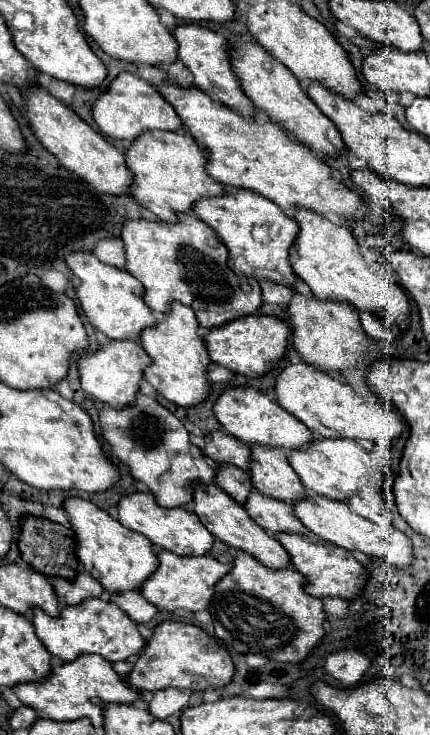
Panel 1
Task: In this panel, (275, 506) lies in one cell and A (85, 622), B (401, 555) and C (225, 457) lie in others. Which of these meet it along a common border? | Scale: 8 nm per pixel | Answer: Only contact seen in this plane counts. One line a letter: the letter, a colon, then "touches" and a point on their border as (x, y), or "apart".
A: apart
B: touches (300, 519)
C: apart

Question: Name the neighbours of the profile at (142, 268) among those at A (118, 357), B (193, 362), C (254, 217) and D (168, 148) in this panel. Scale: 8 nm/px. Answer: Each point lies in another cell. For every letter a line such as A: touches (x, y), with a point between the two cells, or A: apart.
A: apart
B: touches (188, 306)
C: touches (224, 246)
D: touches (177, 218)

